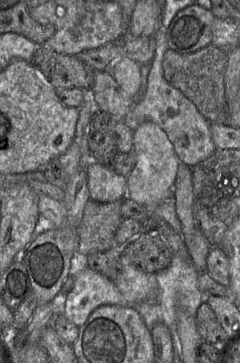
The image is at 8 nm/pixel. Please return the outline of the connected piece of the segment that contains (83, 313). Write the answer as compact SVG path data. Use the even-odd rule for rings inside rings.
M78 250L72 258L69 274L74 275L74 285L64 299L64 316L80 327L89 315L101 305L127 306L125 299L110 278L90 269L84 264L86 256L80 256Z

